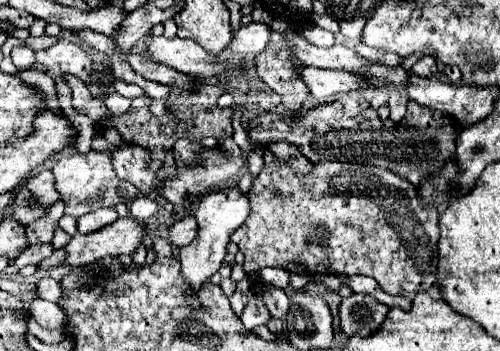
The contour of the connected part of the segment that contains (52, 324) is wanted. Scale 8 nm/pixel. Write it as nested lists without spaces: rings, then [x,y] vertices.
[[[32,300],[30,302],[30,316],[48,330],[62,330],[64,328],[64,312],[58,304],[46,300]]]

